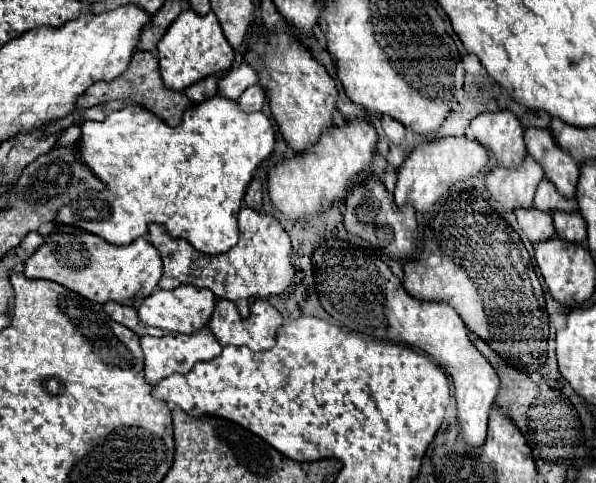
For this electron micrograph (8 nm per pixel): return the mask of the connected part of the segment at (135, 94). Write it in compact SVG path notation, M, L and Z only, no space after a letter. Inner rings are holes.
M134 52L128 70L122 76L118 76L116 80L110 80L110 82L100 80L100 82L92 84L78 98L78 104L76 106L88 108L88 106L96 106L96 104L110 102L110 100L124 100L126 104L134 104L134 102L136 104L142 104L144 108L150 108L154 114L158 114L160 118L164 118L170 126L180 124L182 112L186 108L192 108L194 106L194 102L184 92L174 92L174 90L170 90L170 88L164 86L162 76L160 76L160 70L158 70L158 60L154 58L152 52Z

